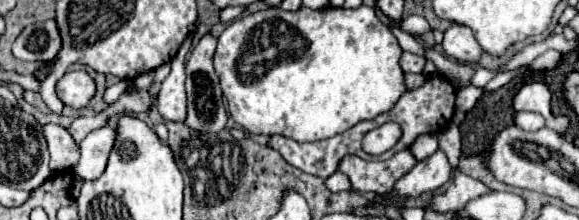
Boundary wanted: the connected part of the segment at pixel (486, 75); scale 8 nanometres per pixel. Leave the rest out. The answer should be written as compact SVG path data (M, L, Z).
M476 68L476 72L474 72L474 76L472 76L472 86L484 86L488 80L492 80L494 78L494 72L490 72L490 70L486 70L486 68Z

